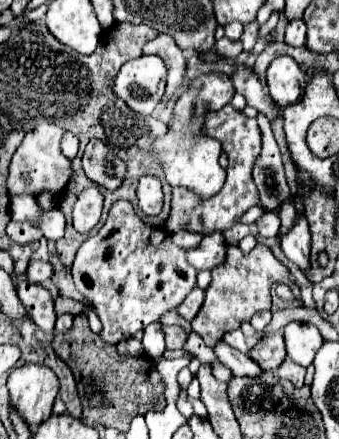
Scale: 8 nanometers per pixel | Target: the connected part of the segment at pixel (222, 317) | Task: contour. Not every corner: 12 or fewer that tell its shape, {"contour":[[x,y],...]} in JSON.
{"contour":[[263,244],[227,246],[191,328],[213,346],[271,310],[289,270]]}

